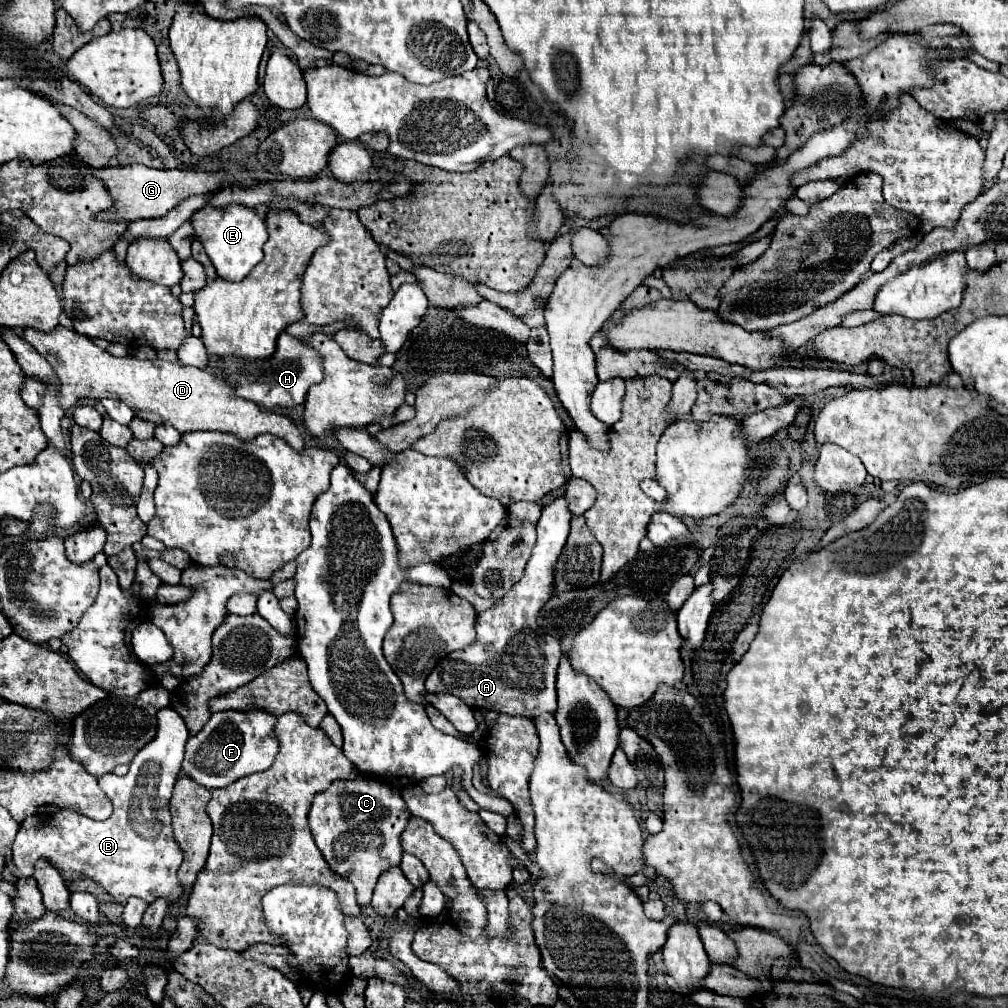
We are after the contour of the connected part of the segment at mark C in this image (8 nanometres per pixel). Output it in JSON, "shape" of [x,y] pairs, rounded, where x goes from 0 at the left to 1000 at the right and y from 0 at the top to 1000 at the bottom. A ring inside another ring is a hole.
{"shape":[[[355,771],[351,775],[331,775],[325,785],[312,791],[306,811],[310,830],[325,860],[333,868],[349,874],[357,900],[367,898],[375,870],[387,860],[397,858],[397,828],[403,822],[405,813],[407,805],[399,789],[391,787],[385,777],[363,771]]]}

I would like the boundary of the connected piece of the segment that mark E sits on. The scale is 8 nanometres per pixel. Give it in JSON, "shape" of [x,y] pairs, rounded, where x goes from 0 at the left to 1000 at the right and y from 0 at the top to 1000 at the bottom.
{"shape":[[[228,201],[222,207],[204,203],[190,213],[190,225],[200,239],[204,253],[212,261],[216,275],[224,279],[240,279],[244,273],[248,273],[256,259],[260,259],[260,245],[266,237],[266,231],[262,215],[250,205],[238,201]]]}

